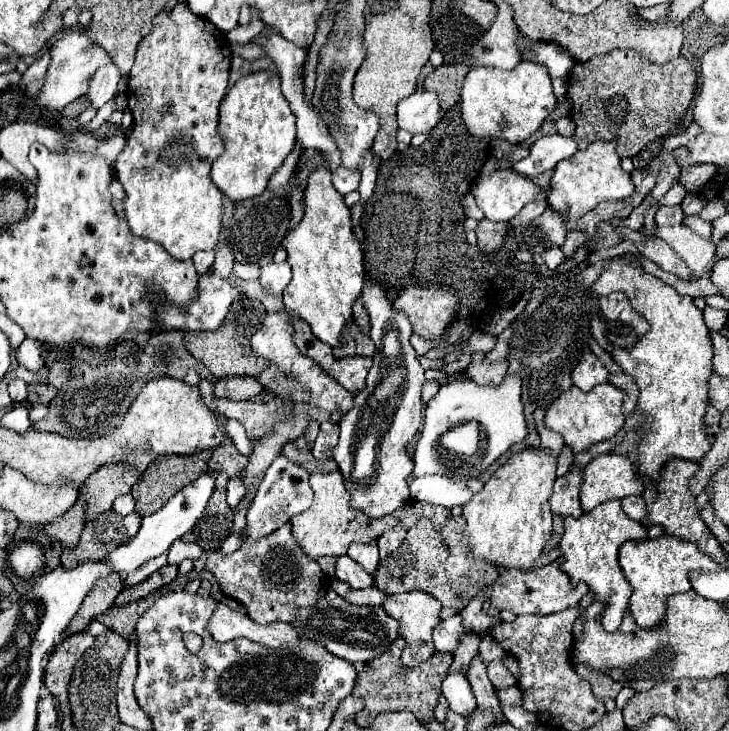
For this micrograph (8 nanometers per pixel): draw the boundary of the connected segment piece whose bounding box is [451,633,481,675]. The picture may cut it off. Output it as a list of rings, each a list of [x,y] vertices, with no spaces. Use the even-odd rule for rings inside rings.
[[[473,633],[473,635],[465,635],[463,637],[463,643],[459,643],[459,647],[455,649],[453,653],[453,665],[451,665],[451,673],[463,673],[467,675],[475,655],[477,655],[477,649],[479,649],[479,637]]]

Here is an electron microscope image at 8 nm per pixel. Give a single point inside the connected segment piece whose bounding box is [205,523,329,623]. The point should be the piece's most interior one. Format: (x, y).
(273, 579)

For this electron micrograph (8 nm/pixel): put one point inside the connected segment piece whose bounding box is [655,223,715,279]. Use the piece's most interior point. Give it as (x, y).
(698, 252)

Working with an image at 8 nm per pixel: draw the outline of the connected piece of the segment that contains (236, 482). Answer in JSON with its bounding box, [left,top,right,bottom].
[227,477,247,509]

